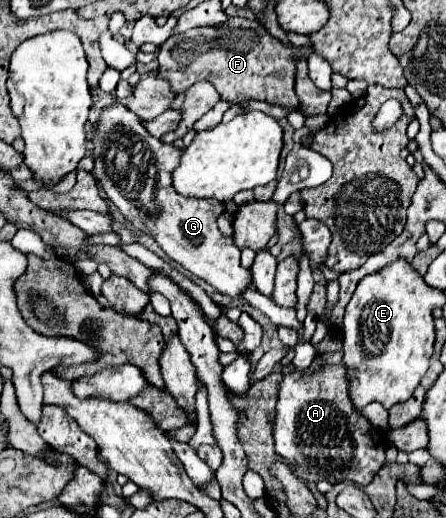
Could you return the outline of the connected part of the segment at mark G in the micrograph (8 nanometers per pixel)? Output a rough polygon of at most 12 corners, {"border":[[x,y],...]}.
{"border":[[120,103],[92,143],[94,177],[134,229],[224,295],[252,273],[216,219],[182,199],[180,149]]}

